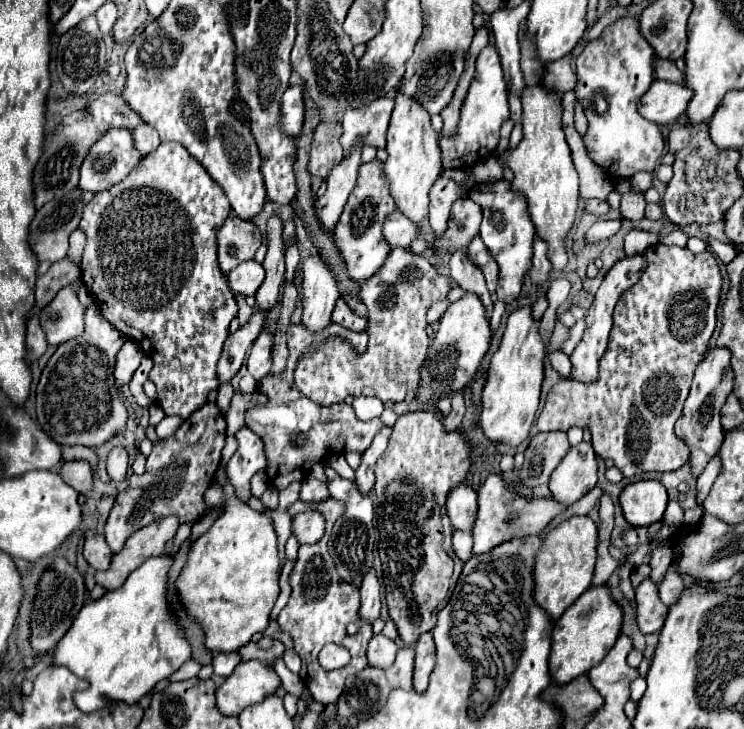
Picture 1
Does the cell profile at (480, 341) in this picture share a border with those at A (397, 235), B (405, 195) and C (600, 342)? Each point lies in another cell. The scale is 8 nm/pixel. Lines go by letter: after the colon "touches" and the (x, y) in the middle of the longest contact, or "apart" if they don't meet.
A: apart
B: apart
C: apart

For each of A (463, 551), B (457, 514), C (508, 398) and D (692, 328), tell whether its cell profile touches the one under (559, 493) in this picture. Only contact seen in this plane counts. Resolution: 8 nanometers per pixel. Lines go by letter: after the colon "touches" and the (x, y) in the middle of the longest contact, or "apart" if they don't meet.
A: apart
B: apart
C: apart
D: touches (594, 449)

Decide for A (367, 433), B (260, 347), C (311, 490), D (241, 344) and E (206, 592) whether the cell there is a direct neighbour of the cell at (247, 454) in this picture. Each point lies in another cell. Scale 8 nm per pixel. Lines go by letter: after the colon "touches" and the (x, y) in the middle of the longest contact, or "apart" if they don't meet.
A: touches (262, 443)
B: apart
C: apart
D: apart
E: touches (235, 494)

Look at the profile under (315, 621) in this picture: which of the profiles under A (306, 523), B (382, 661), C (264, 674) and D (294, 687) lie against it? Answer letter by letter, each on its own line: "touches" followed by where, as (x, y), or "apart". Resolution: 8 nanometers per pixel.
A: touches (324, 528)
B: touches (366, 649)
C: apart
D: touches (303, 683)

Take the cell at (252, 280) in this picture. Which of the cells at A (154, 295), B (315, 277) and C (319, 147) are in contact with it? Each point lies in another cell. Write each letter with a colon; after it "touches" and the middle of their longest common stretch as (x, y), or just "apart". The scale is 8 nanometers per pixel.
A: touches (229, 286)
B: apart
C: apart

